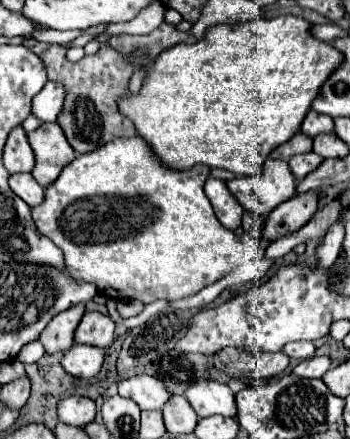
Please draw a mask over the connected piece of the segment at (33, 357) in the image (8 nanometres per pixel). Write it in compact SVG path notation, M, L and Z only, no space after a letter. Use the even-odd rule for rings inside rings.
M33 341L33 343L29 343L25 349L21 349L21 353L17 355L17 359L19 359L23 365L27 365L27 363L37 363L43 353L45 353L43 345L41 345L39 341Z

